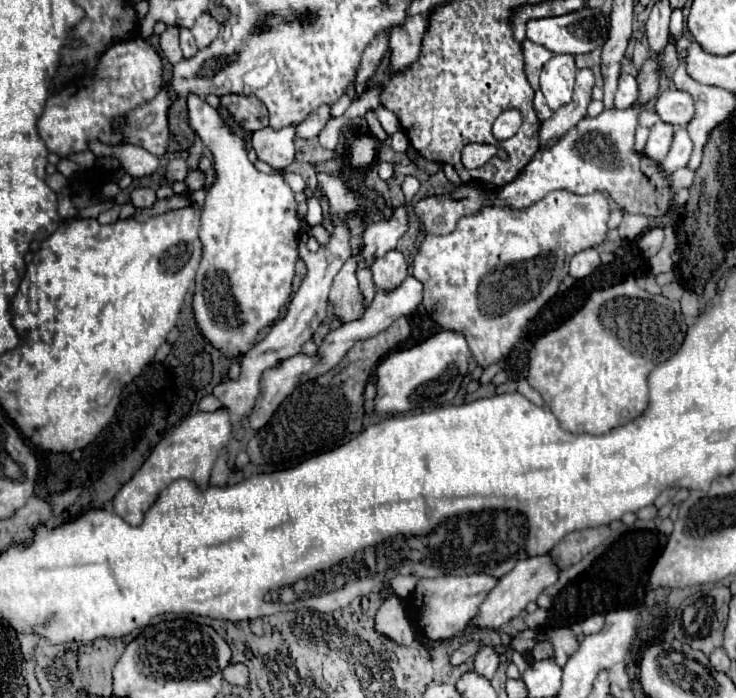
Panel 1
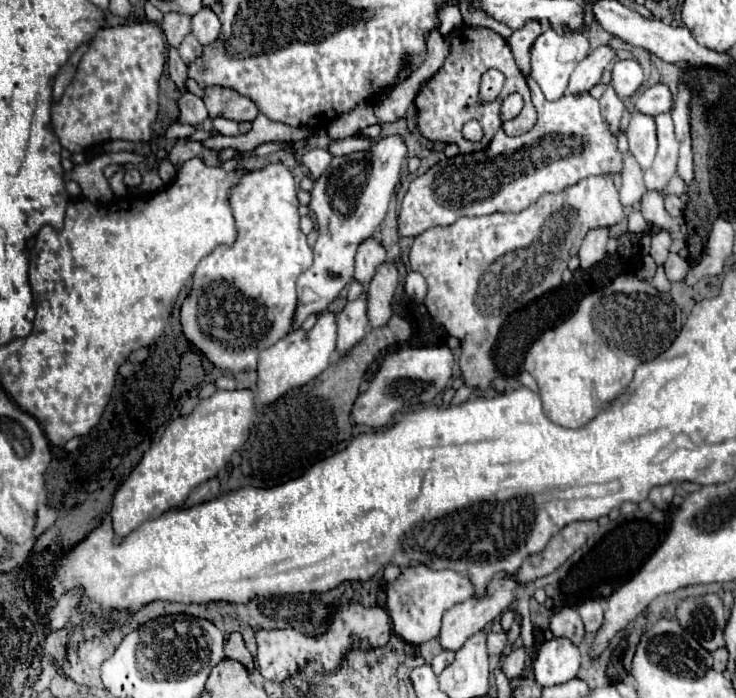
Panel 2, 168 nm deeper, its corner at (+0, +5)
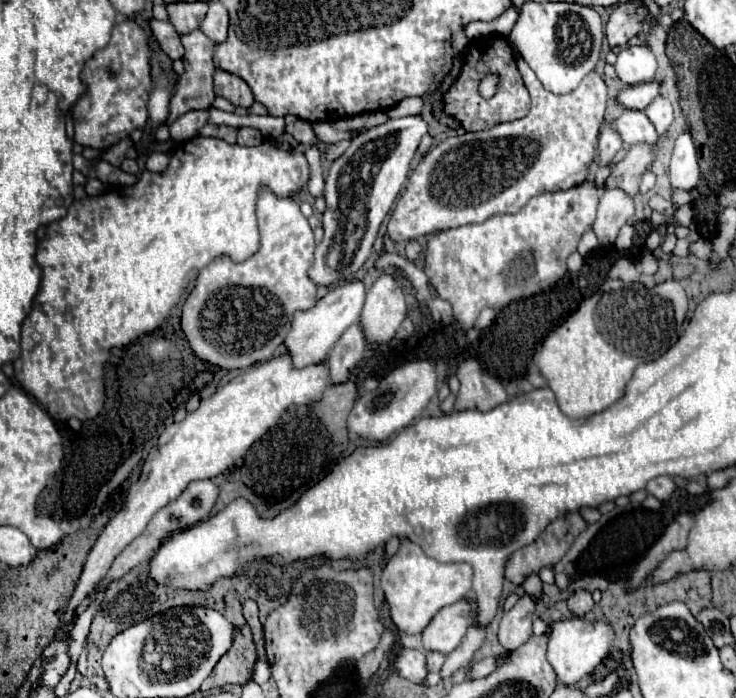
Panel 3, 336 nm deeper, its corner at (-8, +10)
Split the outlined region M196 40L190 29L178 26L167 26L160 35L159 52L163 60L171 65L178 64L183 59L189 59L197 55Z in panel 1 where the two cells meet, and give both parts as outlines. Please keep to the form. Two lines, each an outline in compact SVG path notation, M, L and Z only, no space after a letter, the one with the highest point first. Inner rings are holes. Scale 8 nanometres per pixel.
M167 26L160 35L159 52L163 60L171 65L178 64L184 59L180 46L180 29L178 26Z
M180 28L180 46L184 59L189 59L197 55L199 48L197 47L196 40L190 32L190 29Z

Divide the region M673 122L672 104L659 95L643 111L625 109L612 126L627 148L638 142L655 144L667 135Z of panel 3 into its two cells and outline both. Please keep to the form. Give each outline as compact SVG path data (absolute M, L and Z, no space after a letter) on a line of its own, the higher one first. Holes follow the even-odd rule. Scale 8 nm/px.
M663 95L657 96L643 110L645 116L649 118L656 132L660 137L665 137L673 121L673 108L669 100L666 100Z
M626 110L612 122L614 130L618 132L625 148L636 145L638 142L655 144L661 139L653 123L640 110Z

